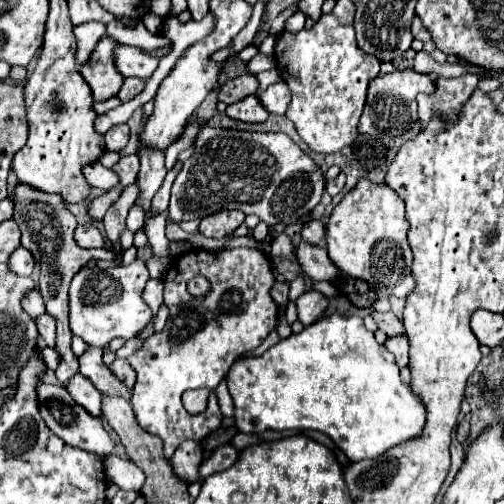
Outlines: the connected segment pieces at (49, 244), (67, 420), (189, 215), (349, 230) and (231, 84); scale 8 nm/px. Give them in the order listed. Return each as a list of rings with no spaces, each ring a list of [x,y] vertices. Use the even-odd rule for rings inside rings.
[[[16,183],[14,187],[14,221],[22,231],[22,247],[26,247],[36,261],[40,263],[40,293],[46,303],[46,313],[54,317],[56,321],[56,345],[54,351],[60,355],[60,363],[56,369],[58,381],[66,387],[66,381],[78,373],[78,357],[70,349],[70,327],[68,327],[68,313],[66,313],[66,297],[68,297],[68,287],[78,273],[86,265],[88,259],[114,259],[114,255],[106,249],[102,251],[92,251],[92,249],[82,249],[74,241],[74,229],[76,229],[76,217],[68,211],[66,203],[58,193],[42,193],[40,189],[34,189],[30,185]]]
[[[38,385],[36,387],[36,395],[38,395],[38,407],[42,413],[42,419],[46,421],[46,425],[52,429],[52,433],[56,433],[62,441],[70,443],[72,447],[80,447],[86,451],[94,451],[102,457],[108,457],[112,453],[112,441],[108,431],[104,429],[104,421],[102,419],[94,419],[88,415],[88,411],[84,411],[80,405],[76,405],[72,401],[72,397],[66,393],[64,387],[56,387],[56,385]]]
[[[202,125],[194,141],[194,155],[184,163],[182,171],[178,173],[172,185],[168,219],[180,223],[190,219],[202,219],[210,213],[224,211],[224,209],[240,209],[246,215],[258,215],[260,221],[268,223],[270,227],[276,223],[290,225],[296,223],[298,217],[308,215],[320,203],[324,187],[326,187],[326,179],[320,167],[306,153],[302,153],[302,149],[288,135],[230,131],[230,129]]]
[[[362,179],[348,195],[344,195],[330,215],[326,227],[328,257],[344,275],[366,281],[378,297],[404,299],[414,291],[416,285],[410,273],[412,253],[406,233],[408,225],[404,201],[388,185],[376,185],[368,179]]]
[[[250,73],[238,75],[234,79],[228,79],[218,93],[218,99],[222,99],[226,105],[232,105],[234,101],[242,101],[242,97],[256,95],[258,91],[258,79]]]

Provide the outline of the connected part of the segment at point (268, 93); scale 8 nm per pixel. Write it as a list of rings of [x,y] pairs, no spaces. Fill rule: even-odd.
[[[284,81],[270,85],[268,89],[260,91],[256,97],[258,97],[258,101],[262,101],[264,109],[268,113],[274,113],[274,115],[284,115],[286,107],[290,103],[290,91],[288,91]]]

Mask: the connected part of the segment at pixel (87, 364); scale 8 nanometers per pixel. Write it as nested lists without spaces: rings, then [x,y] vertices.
[[[88,347],[80,355],[80,373],[88,377],[102,393],[120,395],[124,399],[130,399],[130,391],[110,373],[110,369],[102,363],[102,349]]]

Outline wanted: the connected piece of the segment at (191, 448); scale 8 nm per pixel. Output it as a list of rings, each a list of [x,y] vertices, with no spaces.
[[[184,441],[176,453],[172,455],[172,469],[178,473],[178,479],[184,483],[196,483],[200,479],[200,463],[202,463],[202,447],[196,441]]]

